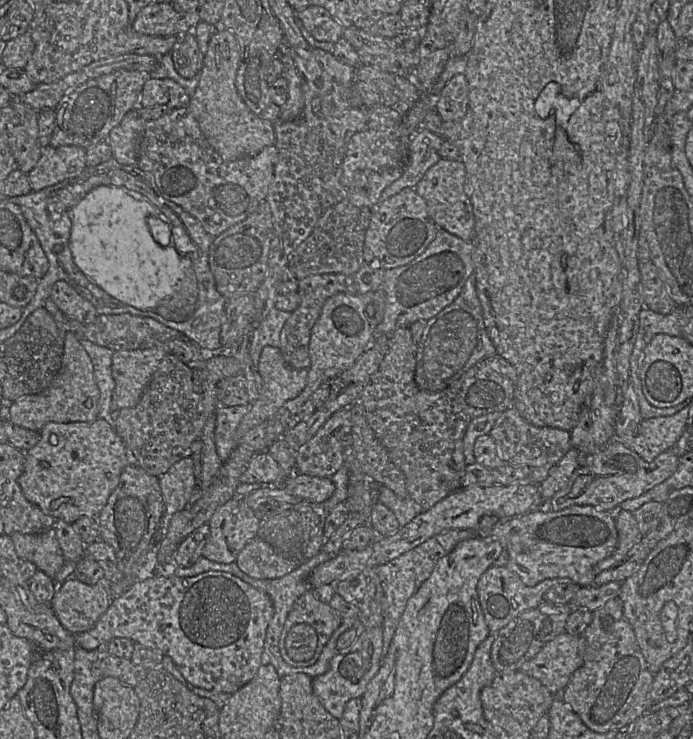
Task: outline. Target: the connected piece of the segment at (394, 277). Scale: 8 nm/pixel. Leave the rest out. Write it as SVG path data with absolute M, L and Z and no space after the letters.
M438 228L434 239L425 251L406 265L385 269L381 288L385 293L385 311L382 321L375 330L377 334L389 334L402 327L409 327L414 322L429 320L451 304L458 296L468 277L474 273L472 261L473 243Z

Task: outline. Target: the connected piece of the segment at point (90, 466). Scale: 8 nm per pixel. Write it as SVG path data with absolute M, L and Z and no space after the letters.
M98 417L93 422L49 422L39 431L40 440L25 452L24 470L18 479L27 500L55 520L72 524L83 516L97 517L117 487L127 463L126 444L110 424Z

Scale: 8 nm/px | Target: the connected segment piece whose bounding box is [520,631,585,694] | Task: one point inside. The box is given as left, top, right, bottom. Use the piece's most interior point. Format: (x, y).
(553, 665)

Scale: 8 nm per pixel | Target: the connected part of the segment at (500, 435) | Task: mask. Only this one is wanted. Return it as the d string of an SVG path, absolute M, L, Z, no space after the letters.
M513 406L501 412L489 435L496 444L499 457L512 466L554 466L571 448L569 431L532 425Z

